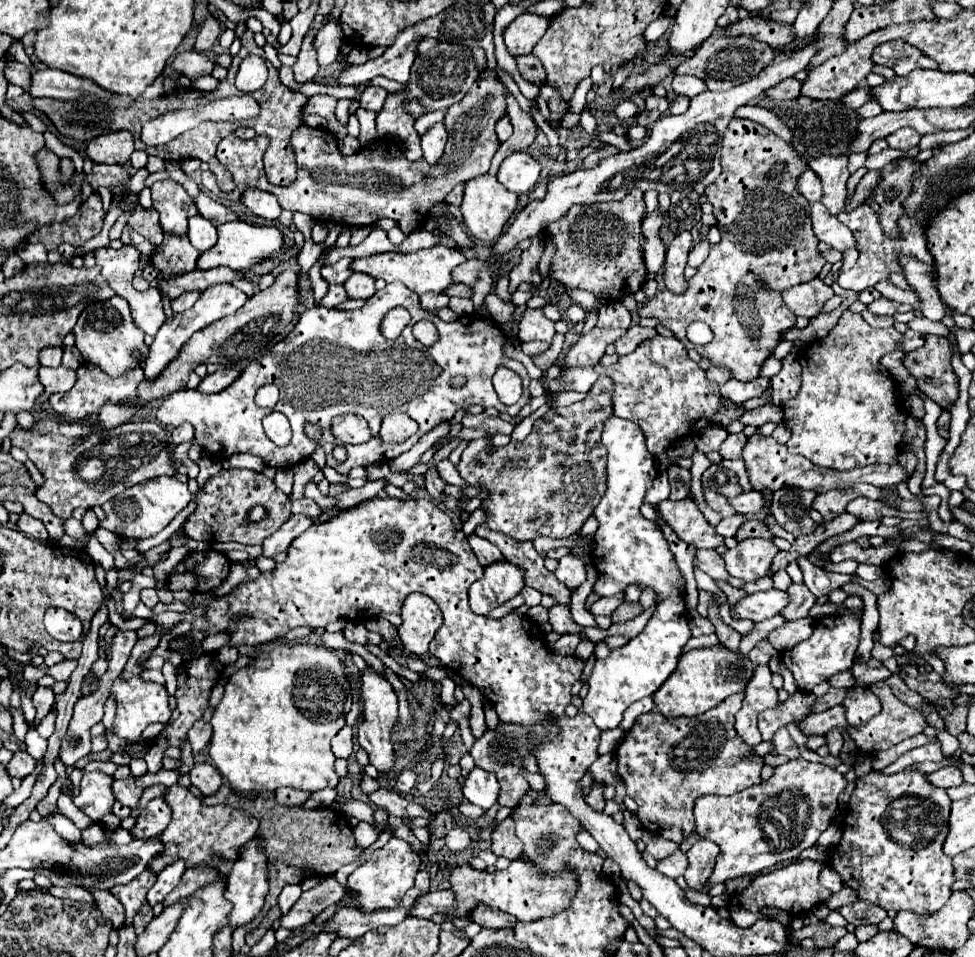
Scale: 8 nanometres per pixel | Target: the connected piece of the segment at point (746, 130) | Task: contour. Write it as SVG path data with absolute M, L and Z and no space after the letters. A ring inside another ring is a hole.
M734 118L722 138L722 174L706 188L708 202L714 206L712 214L718 220L722 240L710 248L706 262L696 270L694 278L688 280L688 290L684 294L676 296L668 290L660 290L638 312L642 318L658 318L688 350L696 348L700 356L710 358L712 364L730 368L736 380L746 382L758 378L762 362L780 342L780 332L794 326L796 316L784 304L782 292L790 286L816 278L824 266L824 258L816 248L818 238L812 230L810 202L796 190L798 176L806 172L806 168L806 160L800 158L800 154L794 152L794 148L780 140L776 134L768 132L764 126L752 120ZM696 320L706 322L714 332L714 340L706 346L694 346L686 338L686 328Z

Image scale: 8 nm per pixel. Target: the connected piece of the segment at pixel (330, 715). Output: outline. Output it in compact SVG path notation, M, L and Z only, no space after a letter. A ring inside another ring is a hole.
M300 644L300 646L278 646L274 648L270 654L268 654L270 662L266 666L262 664L250 664L246 668L240 668L236 674L232 674L226 682L226 692L224 692L224 698L222 702L214 708L214 716L210 720L212 728L214 728L214 734L212 734L212 740L210 740L210 760L214 762L214 766L218 768L218 772L230 782L230 786L236 790L236 792L242 792L242 794L250 794L250 792L272 792L280 786L290 786L290 788L296 788L296 790L306 790L306 792L316 792L316 790L322 790L322 788L336 788L338 784L338 774L334 772L334 752L330 750L330 740L338 734L340 728L346 726L346 714L350 712L350 706L352 706L352 688L350 688L350 682L346 678L346 670L344 666L340 664L340 660L328 652L326 648L322 646L306 646L306 644ZM296 704L306 704L310 710L320 710L320 718L308 718L300 708L296 708Z

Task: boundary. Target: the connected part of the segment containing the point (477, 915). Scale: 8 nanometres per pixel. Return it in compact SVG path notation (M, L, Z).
M478 904L472 912L474 922L478 922L482 928L514 928L518 920L506 912L498 912L494 908L486 908L486 904Z

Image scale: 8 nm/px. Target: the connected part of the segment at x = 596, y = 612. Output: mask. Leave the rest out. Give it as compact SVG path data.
M622 594L620 596L612 596L612 598L600 598L588 608L588 612L592 616L612 616L612 612L622 604L622 600L624 600Z

